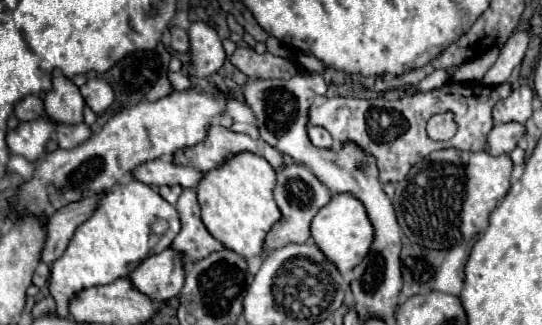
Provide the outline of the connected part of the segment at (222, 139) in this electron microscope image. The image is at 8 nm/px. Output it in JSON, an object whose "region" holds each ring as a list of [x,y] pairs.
{"region":[[[211,123],[207,127],[207,137],[205,141],[197,143],[197,147],[177,151],[173,155],[173,163],[189,165],[205,173],[241,151],[251,151],[255,155],[265,157],[277,171],[283,165],[283,155],[275,147],[261,143],[261,139],[251,139],[245,133],[233,133],[227,127],[217,125],[217,123]]]}

